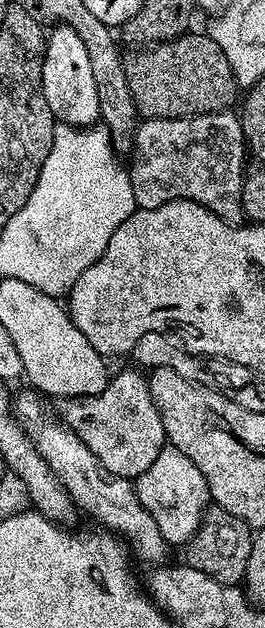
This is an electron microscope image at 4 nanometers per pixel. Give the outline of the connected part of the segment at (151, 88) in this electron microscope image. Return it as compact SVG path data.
M184 31L172 41L140 48L126 54L123 70L129 79L129 91L144 118L181 119L202 113L222 113L232 108L241 88L225 51L206 32Z

